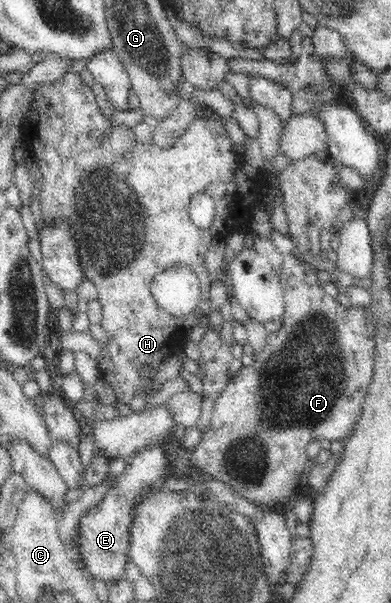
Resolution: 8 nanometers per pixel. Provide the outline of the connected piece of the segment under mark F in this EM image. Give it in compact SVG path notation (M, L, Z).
M284 255L284 262L282 264L282 272L278 274L281 287L283 287L283 294L285 299L285 312L283 314L283 324L277 332L269 333L265 348L259 354L253 355L253 363L248 366L243 366L236 373L232 373L232 378L227 385L227 388L221 392L219 398L214 402L214 409L212 412L211 424L209 428L203 433L199 444L194 449L189 451L189 464L195 472L199 472L201 476L207 476L213 481L223 482L229 484L233 489L235 495L244 497L257 505L267 505L269 503L283 503L291 500L293 490L297 488L301 474L303 474L304 467L310 463L309 458L305 452L307 444L313 440L326 439L330 442L346 439L351 436L359 417L362 413L362 404L367 394L371 379L374 375L374 348L375 348L375 323L374 316L369 308L355 308L353 306L345 308L339 304L337 299L326 295L323 288L319 286L317 280L317 273L309 267L305 267L295 259L295 256Z

